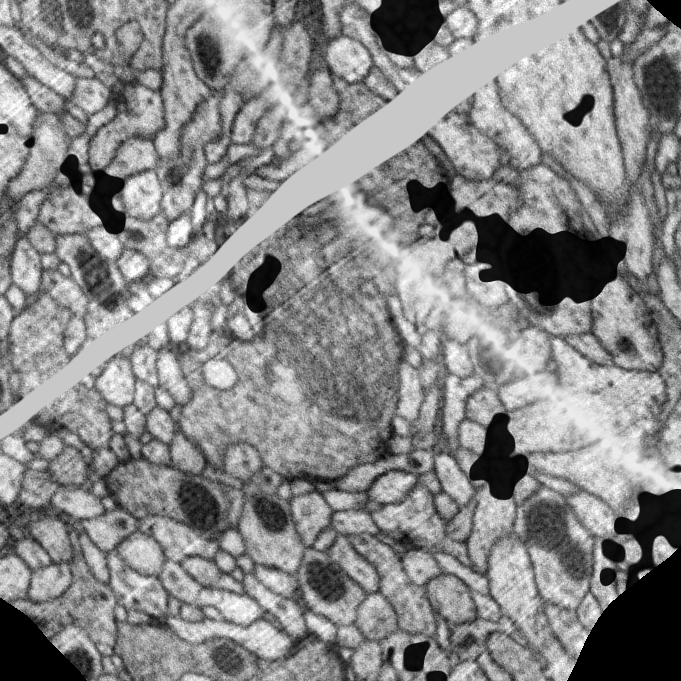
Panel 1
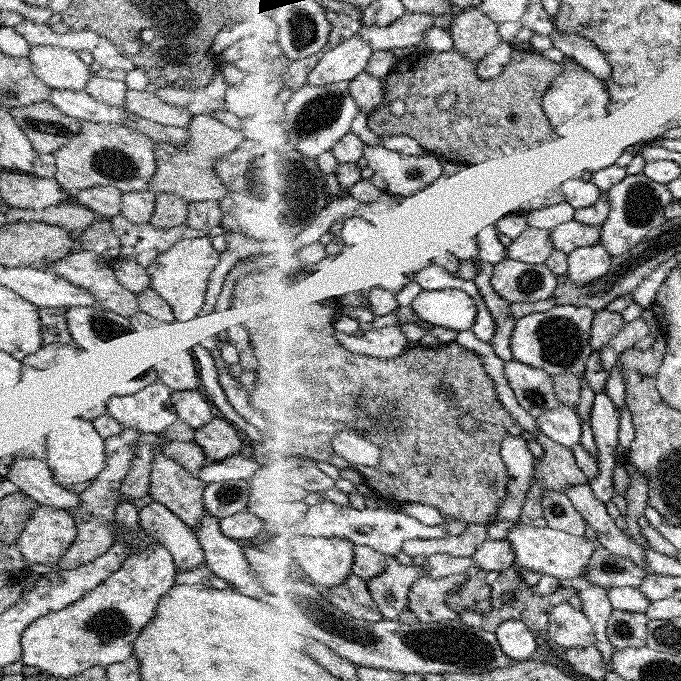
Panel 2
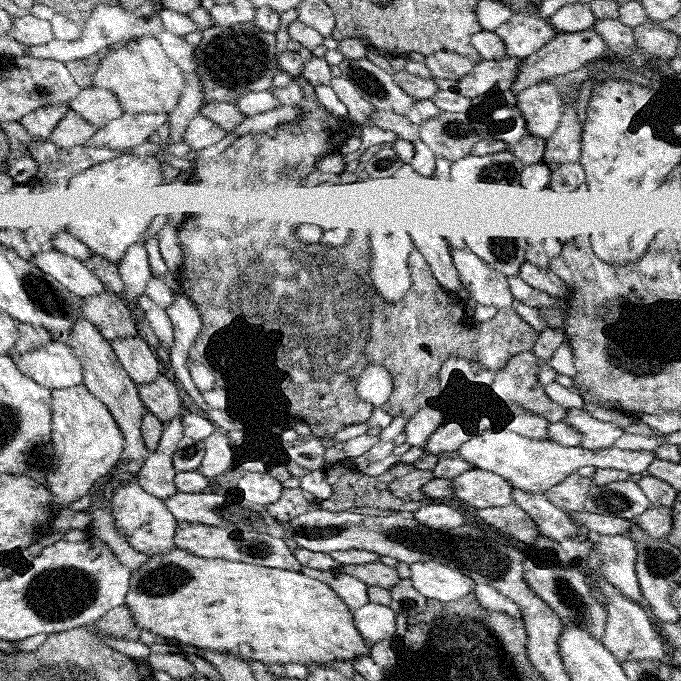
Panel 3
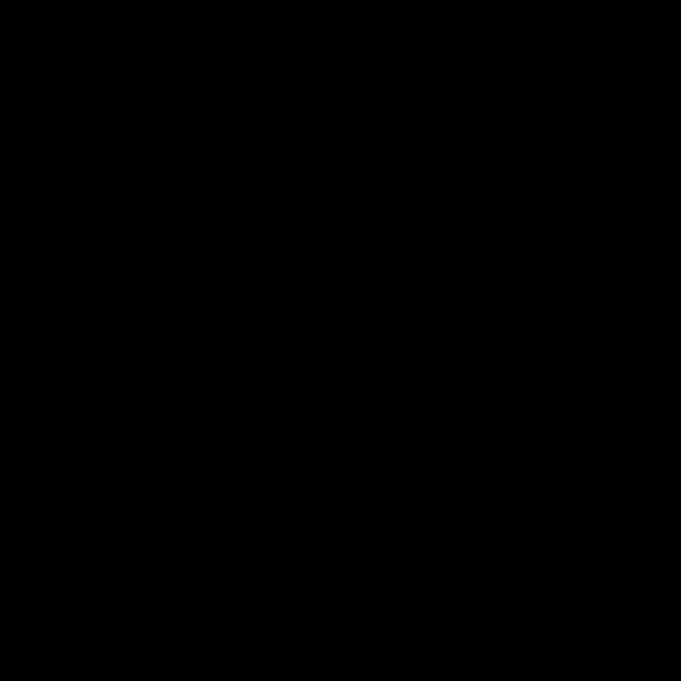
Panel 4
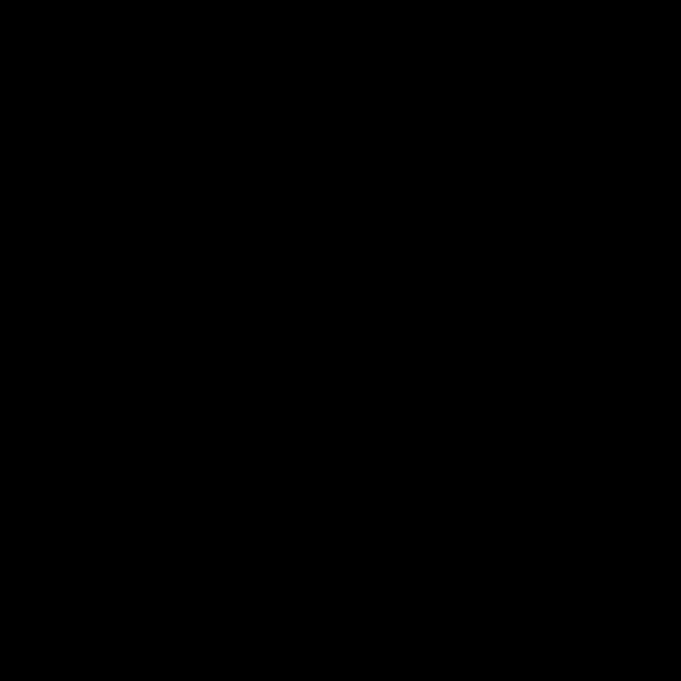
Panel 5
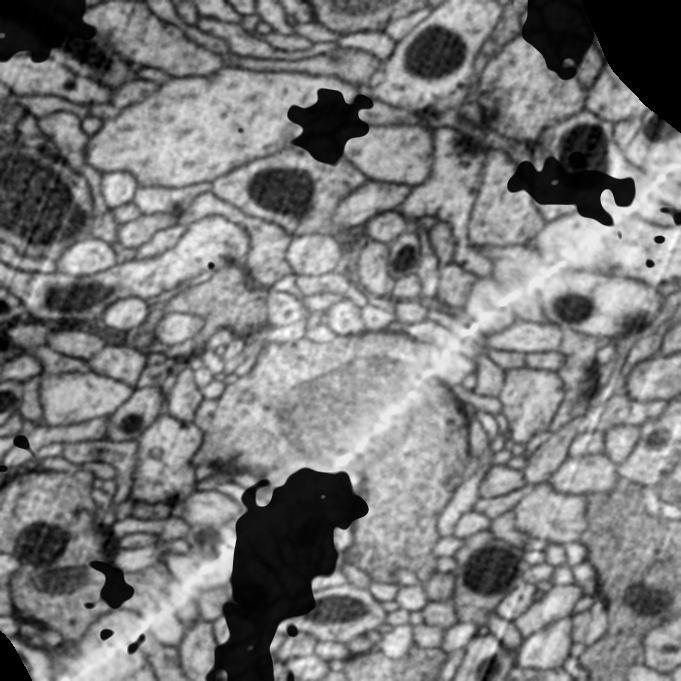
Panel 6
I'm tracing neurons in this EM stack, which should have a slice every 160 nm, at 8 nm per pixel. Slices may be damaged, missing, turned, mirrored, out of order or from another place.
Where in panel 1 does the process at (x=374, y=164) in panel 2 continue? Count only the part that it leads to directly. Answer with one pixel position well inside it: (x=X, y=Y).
(x=109, y=315)

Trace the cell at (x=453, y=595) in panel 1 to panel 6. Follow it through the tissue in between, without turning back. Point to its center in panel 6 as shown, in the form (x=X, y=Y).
(x=666, y=377)

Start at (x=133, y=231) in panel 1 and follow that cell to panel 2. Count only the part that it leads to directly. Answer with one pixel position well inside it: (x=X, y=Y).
(x=517, y=283)

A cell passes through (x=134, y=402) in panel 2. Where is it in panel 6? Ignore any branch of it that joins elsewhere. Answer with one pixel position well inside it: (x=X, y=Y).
(x=562, y=237)

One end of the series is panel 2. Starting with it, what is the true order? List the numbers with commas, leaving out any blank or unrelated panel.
2, 3, 6, 1

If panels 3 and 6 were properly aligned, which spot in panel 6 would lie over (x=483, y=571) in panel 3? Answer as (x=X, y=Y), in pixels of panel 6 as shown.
(x=62, y=284)

